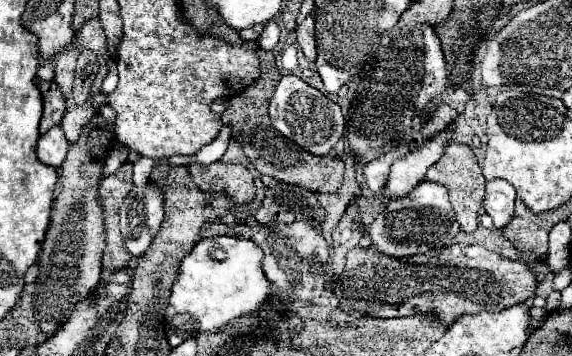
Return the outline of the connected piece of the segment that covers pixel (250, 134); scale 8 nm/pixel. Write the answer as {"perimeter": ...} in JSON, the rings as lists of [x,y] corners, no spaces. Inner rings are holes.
{"perimeter":[[[258,49],[258,57],[260,57],[260,71],[262,71],[258,81],[254,85],[246,87],[240,95],[234,95],[230,99],[228,109],[222,113],[222,123],[228,125],[230,131],[232,131],[232,137],[242,143],[242,147],[246,151],[246,157],[250,159],[250,163],[256,167],[258,173],[270,175],[278,181],[302,185],[310,191],[336,193],[342,187],[344,163],[334,159],[332,155],[326,155],[326,157],[310,155],[310,153],[302,151],[298,145],[294,145],[290,139],[280,135],[278,131],[274,131],[274,127],[270,123],[270,117],[268,117],[268,101],[272,99],[274,87],[278,85],[282,75],[276,69],[272,51]]]}

